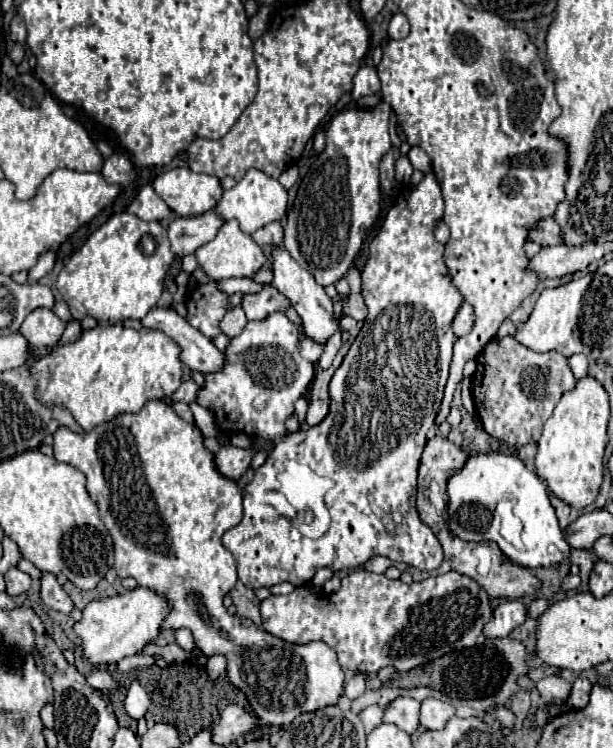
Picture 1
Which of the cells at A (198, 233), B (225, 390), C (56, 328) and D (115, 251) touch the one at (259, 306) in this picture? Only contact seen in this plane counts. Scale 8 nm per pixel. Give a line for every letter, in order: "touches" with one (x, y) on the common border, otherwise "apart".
A: apart
B: touches (266, 315)
C: apart
D: apart

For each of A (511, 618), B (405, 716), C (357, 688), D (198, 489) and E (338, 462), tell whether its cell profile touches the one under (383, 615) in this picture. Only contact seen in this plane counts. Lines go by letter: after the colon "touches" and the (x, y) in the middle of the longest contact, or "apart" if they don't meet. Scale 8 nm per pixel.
A: touches (488, 621)
B: apart
C: touches (359, 672)
D: touches (307, 642)
E: touches (355, 568)

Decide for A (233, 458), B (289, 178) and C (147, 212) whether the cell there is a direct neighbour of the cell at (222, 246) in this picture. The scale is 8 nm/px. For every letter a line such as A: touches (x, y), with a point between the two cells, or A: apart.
A: apart
B: apart
C: apart

